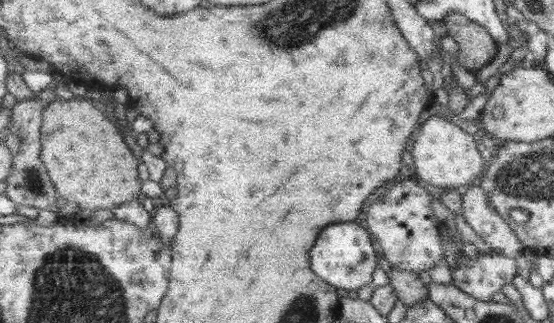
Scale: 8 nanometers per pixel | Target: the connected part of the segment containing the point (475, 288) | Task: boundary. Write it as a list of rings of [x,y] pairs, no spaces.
[[[491,249],[489,253],[478,252],[477,258],[473,261],[462,255],[462,260],[457,262],[457,267],[453,271],[454,285],[478,301],[492,301],[494,293],[502,292],[502,287],[514,283],[521,268],[521,260],[505,257],[496,249]]]

